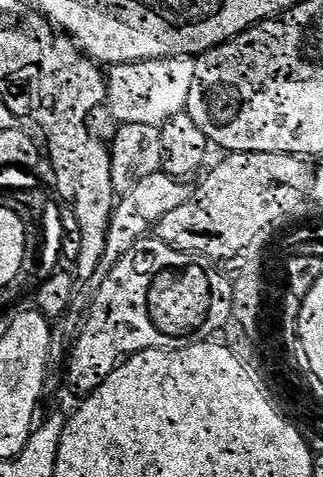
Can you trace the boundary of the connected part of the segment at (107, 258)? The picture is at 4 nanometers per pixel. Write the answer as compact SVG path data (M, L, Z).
M162 171L145 177L128 195L122 196L116 202L115 209L111 212L111 225L107 230L105 253L101 257L93 277L89 280L92 288L97 289L103 284L105 277L109 277L109 273L113 273L113 269L121 261L121 257L125 257L125 253L129 253L129 249L133 249L133 245L137 245L140 239L152 234L155 226L161 221L161 217L165 217L165 213L170 213L172 209L179 208L184 201L189 201L194 188L188 185L188 182L178 180Z

